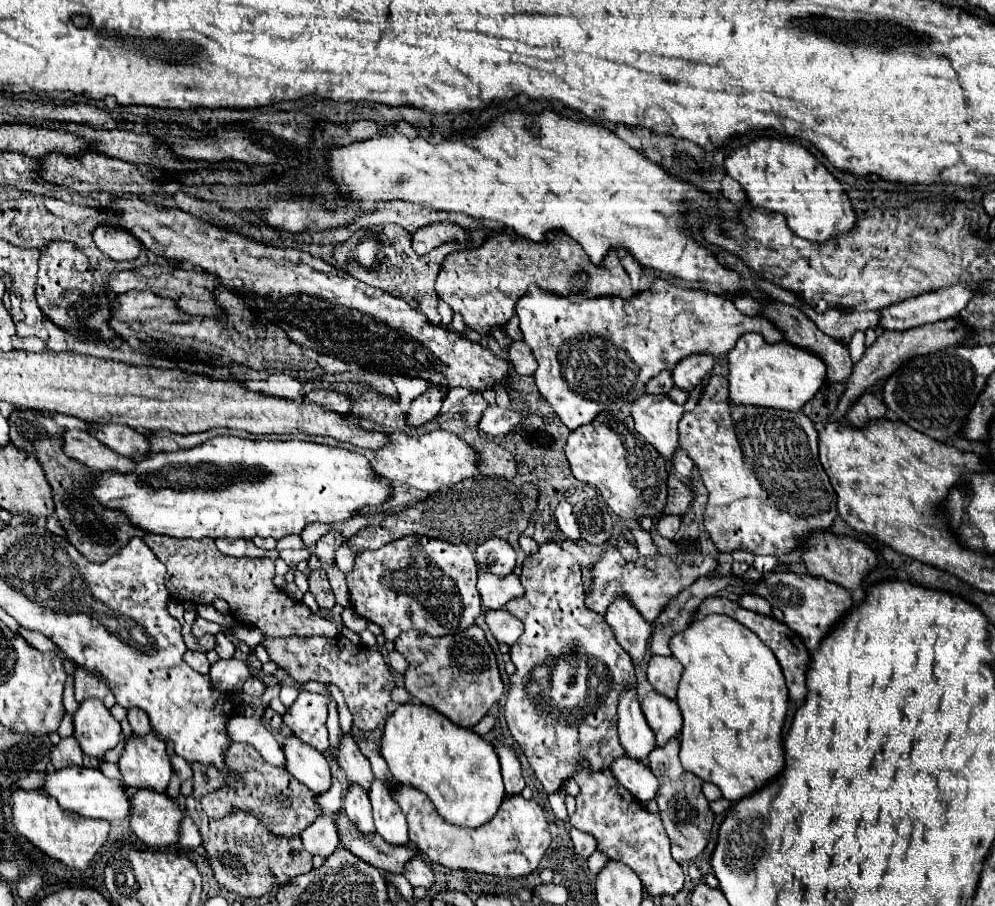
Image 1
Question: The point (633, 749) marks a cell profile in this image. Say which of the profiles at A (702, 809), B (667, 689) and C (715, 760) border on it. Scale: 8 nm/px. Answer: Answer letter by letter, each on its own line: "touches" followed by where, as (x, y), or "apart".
A: touches (649, 753)
B: apart
C: apart

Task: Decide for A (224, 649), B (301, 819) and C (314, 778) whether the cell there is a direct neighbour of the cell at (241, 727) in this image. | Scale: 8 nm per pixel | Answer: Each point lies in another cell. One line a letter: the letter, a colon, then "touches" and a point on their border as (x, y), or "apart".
A: apart
B: touches (259, 753)
C: touches (282, 753)

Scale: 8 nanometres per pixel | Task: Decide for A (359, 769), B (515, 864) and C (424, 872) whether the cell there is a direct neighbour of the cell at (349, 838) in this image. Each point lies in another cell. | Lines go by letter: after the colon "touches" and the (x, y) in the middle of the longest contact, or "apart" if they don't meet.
A: apart
B: touches (415, 848)
C: touches (407, 861)

